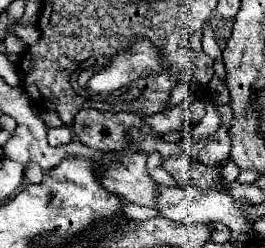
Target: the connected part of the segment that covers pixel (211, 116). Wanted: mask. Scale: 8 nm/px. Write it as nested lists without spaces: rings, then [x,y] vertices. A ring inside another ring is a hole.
[[[209,105],[205,117],[203,117],[201,123],[195,125],[195,129],[193,129],[193,139],[201,139],[201,137],[205,137],[205,135],[209,135],[209,133],[215,133],[217,125],[219,125],[217,109],[215,109],[215,105]]]

